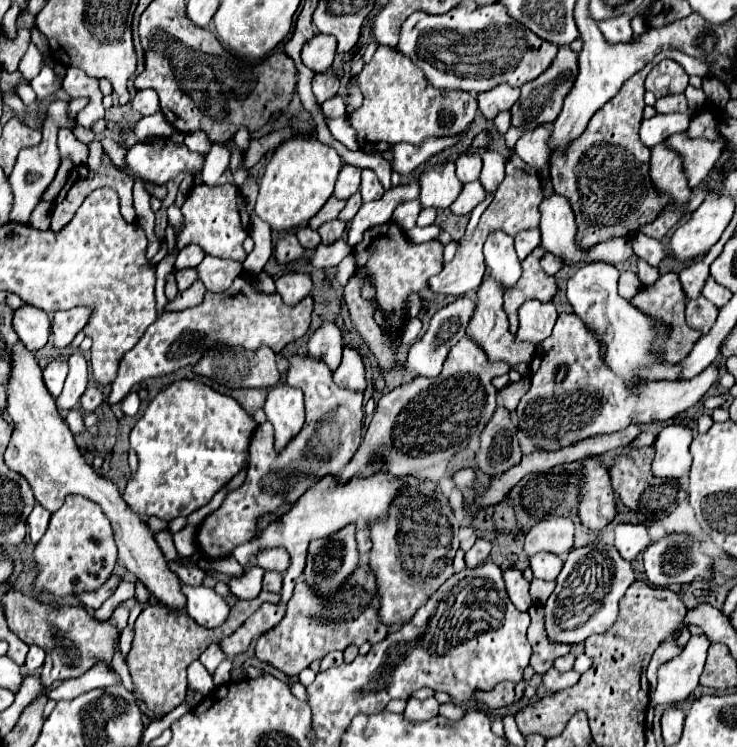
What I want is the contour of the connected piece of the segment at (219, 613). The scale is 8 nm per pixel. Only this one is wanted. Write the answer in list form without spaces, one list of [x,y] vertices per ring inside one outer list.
[[[185,585],[183,593],[187,595],[187,613],[199,625],[215,628],[227,621],[231,607],[211,587]]]

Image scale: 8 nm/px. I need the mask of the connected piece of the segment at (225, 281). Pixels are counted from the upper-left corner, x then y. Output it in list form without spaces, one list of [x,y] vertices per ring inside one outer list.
[[[205,255],[205,259],[197,267],[197,275],[207,287],[207,291],[221,293],[227,291],[233,283],[233,279],[243,271],[241,263],[235,263],[233,259],[215,259],[213,255]]]

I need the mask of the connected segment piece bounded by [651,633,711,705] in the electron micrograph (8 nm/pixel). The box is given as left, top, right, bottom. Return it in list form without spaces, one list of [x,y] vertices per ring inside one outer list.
[[[705,633],[693,635],[681,655],[659,669],[659,685],[655,691],[651,691],[655,703],[677,705],[695,691],[709,647],[711,641]]]

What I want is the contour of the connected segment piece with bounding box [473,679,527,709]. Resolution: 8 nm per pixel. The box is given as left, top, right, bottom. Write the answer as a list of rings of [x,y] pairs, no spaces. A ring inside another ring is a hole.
[[[519,681],[519,683],[499,683],[497,687],[493,687],[491,691],[475,691],[473,699],[479,703],[487,703],[491,709],[499,709],[505,705],[511,705],[515,701],[519,701],[523,697],[527,681]]]

